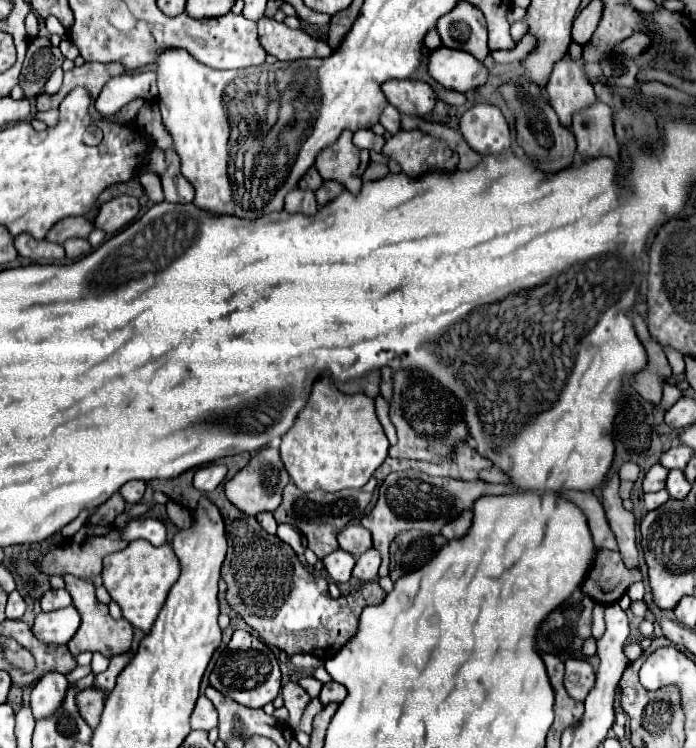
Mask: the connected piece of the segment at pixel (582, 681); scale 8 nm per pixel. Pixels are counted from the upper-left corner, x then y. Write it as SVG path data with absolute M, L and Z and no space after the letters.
M565 660L565 690L575 700L585 700L595 686L595 670L587 660Z

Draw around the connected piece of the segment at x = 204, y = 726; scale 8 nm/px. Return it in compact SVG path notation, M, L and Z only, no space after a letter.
M201 694L197 698L197 704L195 704L193 714L191 714L191 728L209 732L215 726L217 726L217 710L211 704L211 700L205 694Z

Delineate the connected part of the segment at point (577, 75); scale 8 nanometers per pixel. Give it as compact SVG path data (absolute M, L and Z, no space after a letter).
M563 58L555 64L547 84L547 96L563 126L571 126L573 114L597 102L591 82L583 76L581 68L569 58Z

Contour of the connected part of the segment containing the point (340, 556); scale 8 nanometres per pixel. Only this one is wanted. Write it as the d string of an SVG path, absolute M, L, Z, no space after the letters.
M335 550L323 560L323 564L325 564L325 570L329 572L329 576L333 578L333 582L345 584L351 578L351 570L355 566L355 558L345 550Z

